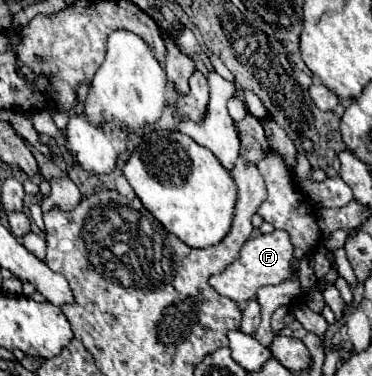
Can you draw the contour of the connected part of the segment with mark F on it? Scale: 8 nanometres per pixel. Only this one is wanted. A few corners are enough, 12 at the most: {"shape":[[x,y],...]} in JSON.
{"shape":[[286,231],[248,239],[208,283],[236,303],[290,277]]}

